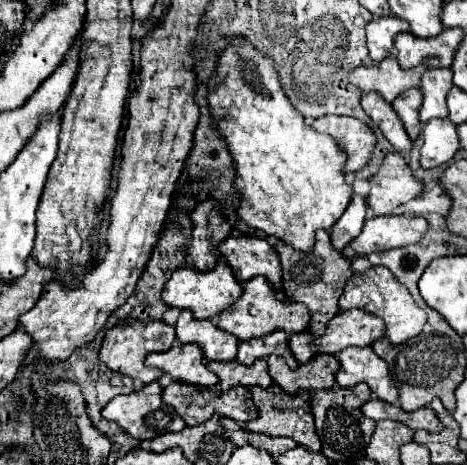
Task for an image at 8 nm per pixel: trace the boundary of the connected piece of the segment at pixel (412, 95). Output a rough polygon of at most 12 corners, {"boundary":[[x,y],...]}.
{"boundary":[[418,88],[400,94],[392,108],[402,120],[410,140],[420,134]]}

